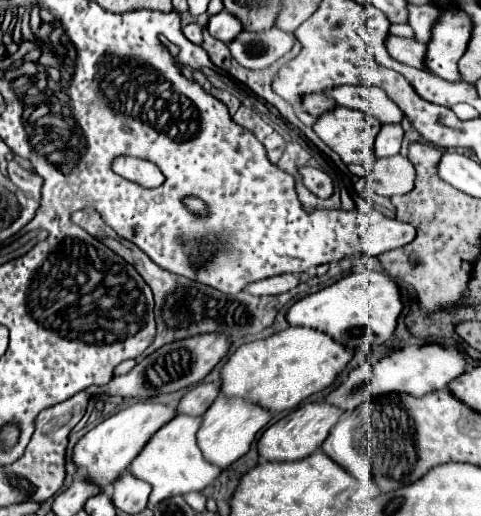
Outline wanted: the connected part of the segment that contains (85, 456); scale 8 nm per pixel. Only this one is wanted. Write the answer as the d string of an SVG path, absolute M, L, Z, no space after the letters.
M137 401L121 409L119 413L107 417L97 427L93 427L75 445L73 461L77 467L87 467L87 477L105 489L131 467L135 455L139 455L139 451L147 445L147 439L151 439L151 435L155 435L159 427L167 425L175 415L177 415L177 407L163 405L163 403L151 403L151 401Z

